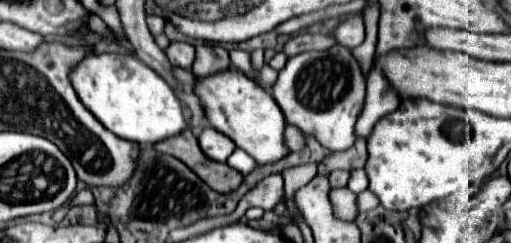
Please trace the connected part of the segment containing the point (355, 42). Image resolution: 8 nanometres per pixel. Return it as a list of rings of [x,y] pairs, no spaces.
[[[350,17],[344,23],[338,25],[338,29],[332,33],[340,45],[346,45],[350,49],[358,47],[364,41],[364,21],[362,17]]]

